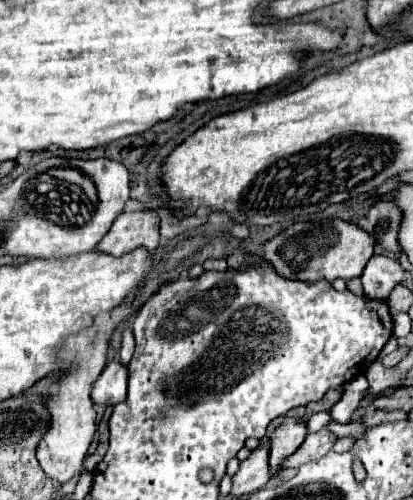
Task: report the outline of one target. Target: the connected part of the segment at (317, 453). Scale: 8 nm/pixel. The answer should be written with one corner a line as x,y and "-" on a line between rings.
322,428
320,432
308,432
304,444
284,462
284,466
286,468
300,468
306,462
318,460
332,450
334,442
336,442
336,434
326,428

